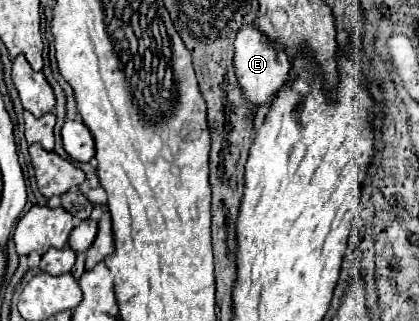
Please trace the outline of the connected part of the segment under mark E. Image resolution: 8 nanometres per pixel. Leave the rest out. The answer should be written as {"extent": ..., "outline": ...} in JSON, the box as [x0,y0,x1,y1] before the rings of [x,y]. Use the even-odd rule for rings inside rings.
{"extent":[235,23,291,113],"outline":[[[243,23],[239,27],[235,39],[235,71],[243,95],[247,97],[247,101],[255,103],[261,113],[263,113],[263,105],[275,97],[279,87],[283,87],[289,69],[291,69],[291,61],[281,43],[267,39],[267,35],[263,35],[255,23]]]}

